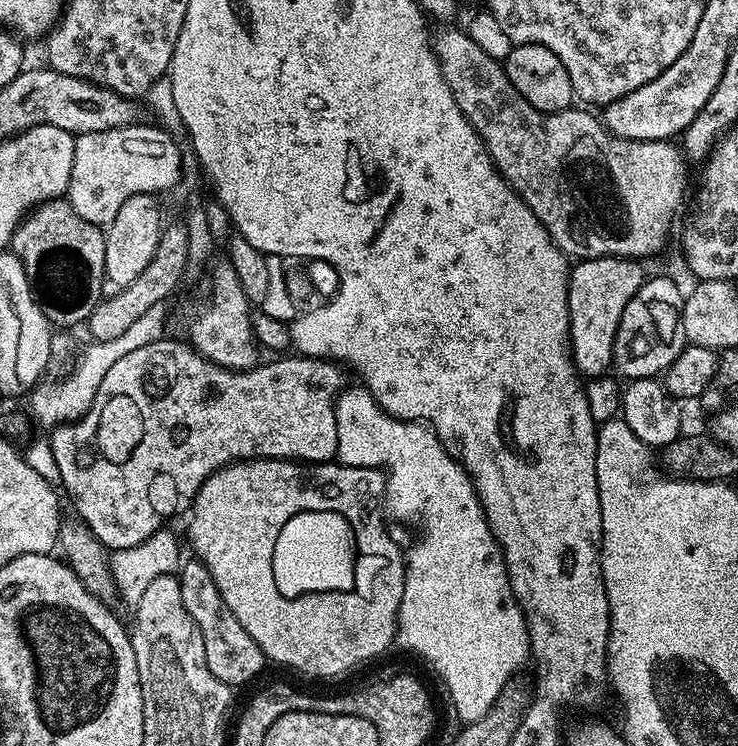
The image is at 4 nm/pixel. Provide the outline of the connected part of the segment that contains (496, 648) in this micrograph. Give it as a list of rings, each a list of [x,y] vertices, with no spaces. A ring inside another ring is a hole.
[[[363,386],[345,387],[336,397],[336,425],[338,450],[335,459],[355,468],[383,470],[386,479],[382,508],[387,519],[421,532],[420,541],[416,540],[406,552],[395,643],[417,652],[444,679],[459,723],[473,724],[492,709],[505,684],[515,677],[512,675],[516,672],[516,632],[523,633],[526,625],[524,612],[508,581],[504,554],[490,530],[472,477],[463,464],[444,449],[444,442],[427,423],[387,416]]]

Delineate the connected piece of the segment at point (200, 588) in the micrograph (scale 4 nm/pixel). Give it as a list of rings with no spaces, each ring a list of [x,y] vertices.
[[[189,558],[183,561],[178,572],[178,579],[182,586],[182,606],[186,606],[186,614],[194,618],[198,630],[202,630],[202,646],[206,646],[206,666],[210,666],[210,674],[224,684],[237,686],[252,680],[266,665],[264,651],[242,630],[242,622],[234,618],[230,606],[222,602],[222,594],[218,594],[218,586],[206,570],[202,561]]]

